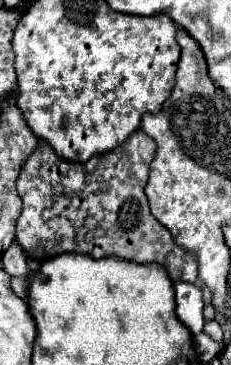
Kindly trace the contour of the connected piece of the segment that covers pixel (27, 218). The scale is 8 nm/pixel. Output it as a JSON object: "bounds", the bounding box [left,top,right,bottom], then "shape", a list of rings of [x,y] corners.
{"bounds":[16,130,196,282],"shape":[[[136,130],[112,152],[96,154],[84,164],[60,158],[48,142],[40,140],[16,180],[16,190],[24,202],[16,224],[16,242],[36,262],[66,252],[90,254],[94,258],[118,256],[138,264],[156,262],[168,270],[172,282],[196,282],[196,256],[174,244],[170,232],[148,208],[144,186],[154,152],[156,144],[144,130]]]}

